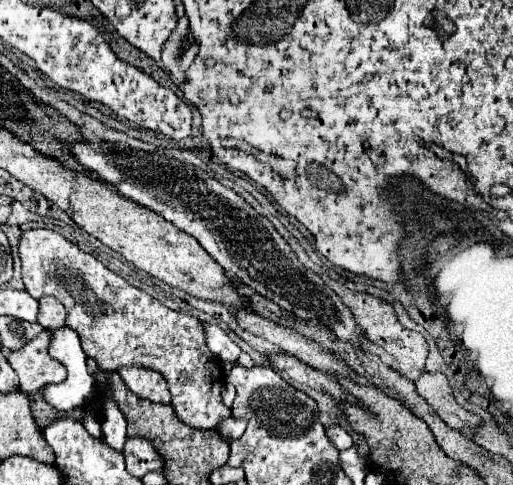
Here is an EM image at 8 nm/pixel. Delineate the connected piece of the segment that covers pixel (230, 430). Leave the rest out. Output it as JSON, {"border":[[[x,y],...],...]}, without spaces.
{"border":[[[227,418],[219,428],[217,432],[229,440],[229,438],[239,438],[243,432],[245,432],[245,420],[235,420],[235,418]]]}

